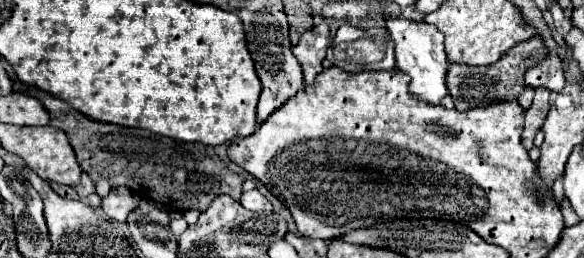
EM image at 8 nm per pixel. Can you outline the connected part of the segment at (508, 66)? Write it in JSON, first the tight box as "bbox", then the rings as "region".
{"bbox":[446,35,548,111],"region":[[[536,35],[532,39],[526,39],[518,45],[514,45],[498,63],[494,63],[494,67],[466,67],[466,65],[452,63],[446,73],[446,87],[448,87],[450,97],[454,99],[454,107],[458,111],[468,111],[474,107],[486,107],[486,105],[504,101],[510,95],[518,97],[524,91],[526,69],[540,63],[542,57],[546,55],[546,51],[548,49],[546,49],[544,39]]]}

